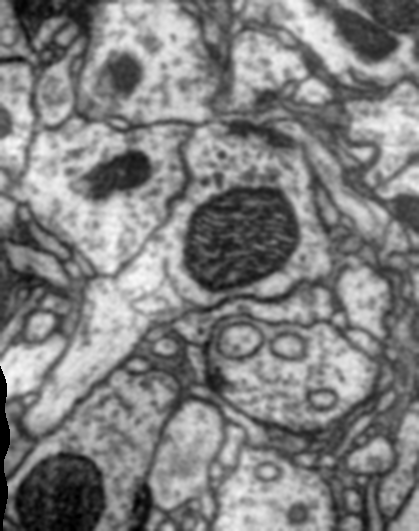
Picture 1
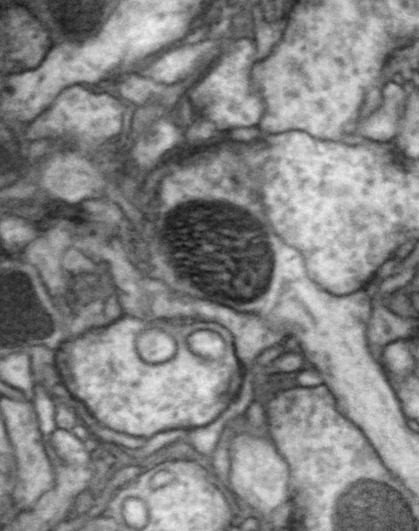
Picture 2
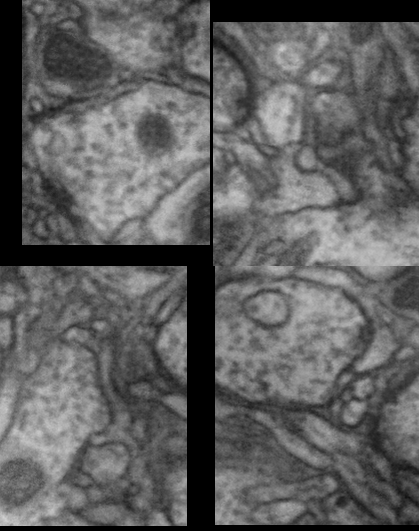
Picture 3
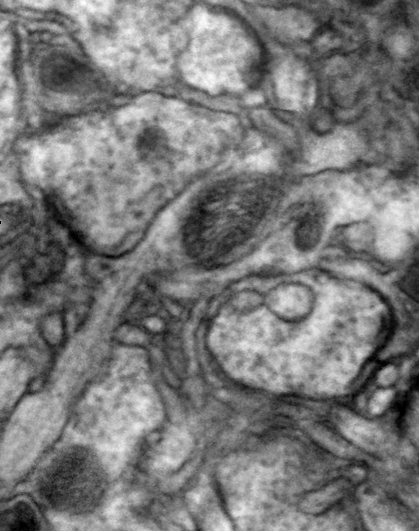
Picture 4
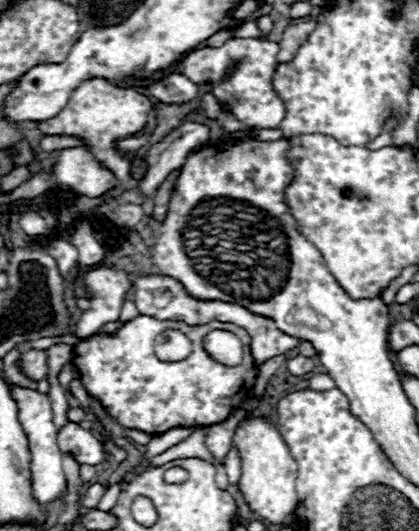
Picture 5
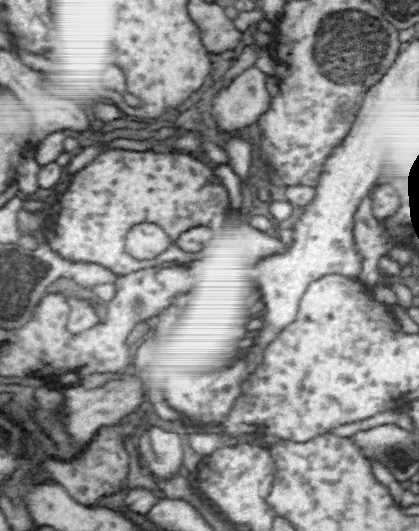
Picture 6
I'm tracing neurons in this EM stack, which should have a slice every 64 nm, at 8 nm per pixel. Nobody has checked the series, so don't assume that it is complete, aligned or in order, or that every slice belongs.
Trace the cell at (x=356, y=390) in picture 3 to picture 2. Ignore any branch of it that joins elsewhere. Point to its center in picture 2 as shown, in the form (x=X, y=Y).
(x=63, y=419)

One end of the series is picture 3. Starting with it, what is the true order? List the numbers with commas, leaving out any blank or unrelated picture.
3, 4, 6, 2, 5, 1

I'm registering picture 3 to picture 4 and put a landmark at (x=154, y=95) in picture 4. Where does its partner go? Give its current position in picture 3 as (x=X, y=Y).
(x=158, y=83)

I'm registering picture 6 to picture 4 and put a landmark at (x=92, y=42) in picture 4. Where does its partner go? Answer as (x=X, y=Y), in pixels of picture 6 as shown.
(x=366, y=486)

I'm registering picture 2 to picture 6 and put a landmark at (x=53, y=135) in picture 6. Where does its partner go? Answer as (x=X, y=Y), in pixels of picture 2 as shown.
(x=72, y=455)

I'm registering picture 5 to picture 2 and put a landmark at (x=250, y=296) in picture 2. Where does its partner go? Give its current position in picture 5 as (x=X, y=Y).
(x=268, y=297)

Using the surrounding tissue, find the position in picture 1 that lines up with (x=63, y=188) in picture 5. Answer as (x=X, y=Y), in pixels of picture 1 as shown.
(x=418, y=202)

